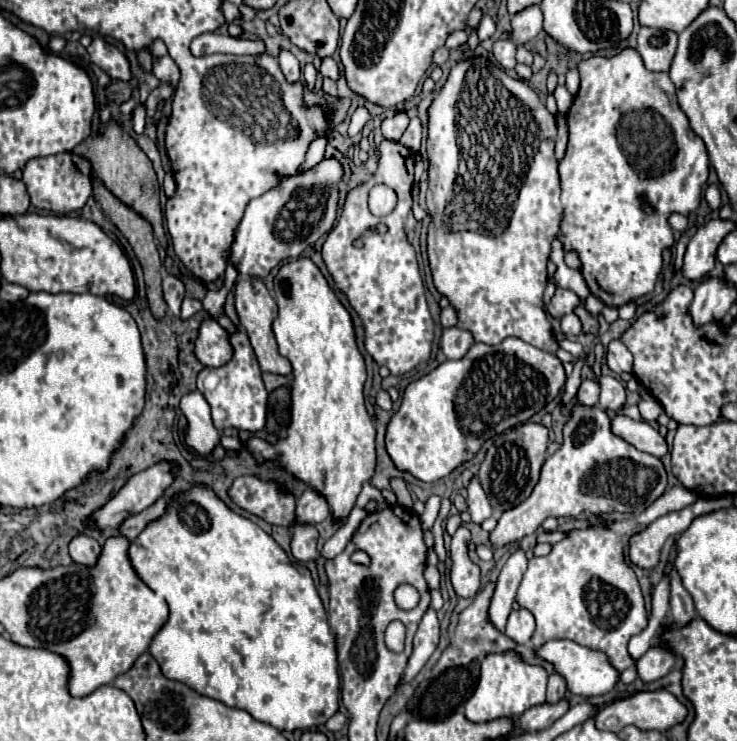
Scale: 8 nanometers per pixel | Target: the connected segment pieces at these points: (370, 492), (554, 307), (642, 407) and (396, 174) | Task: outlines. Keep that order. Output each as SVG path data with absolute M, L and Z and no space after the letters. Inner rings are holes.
M365 483L362 486L359 497L357 498L356 506L364 509L367 502L370 500L373 500L373 502L377 504L377 506L375 506L375 511L381 511L381 508L385 508L385 506L387 506L387 502L385 502L383 494L381 494L375 486L371 486L370 483Z
M557 286L557 292L551 298L551 302L547 306L547 312L553 318L563 318L565 314L571 314L577 304L581 304L581 300L579 300L579 296L573 290L567 290L567 288Z
M641 400L639 404L637 404L637 408L639 408L639 412L641 412L641 418L645 420L645 422L653 422L661 412L663 412L663 408L661 408L661 404L657 402L657 400Z
M385 142L389 148L381 148L383 154L379 156L379 168L373 178L377 184L385 184L397 194L397 206L387 216L373 216L367 206L369 188L375 180L353 188L347 194L347 202L343 206L343 214L335 222L333 230L329 232L321 256L323 262L333 276L337 288L347 296L351 308L363 322L365 330L365 348L373 356L379 366L387 366L393 376L403 376L405 372L413 370L421 362L425 362L431 354L433 342L433 320L427 308L423 282L419 276L419 266L415 258L413 246L407 242L405 236L405 220L411 212L411 184L413 184L413 152L399 142ZM375 224L387 224L387 234L373 232ZM361 238L363 246L357 248L353 242Z

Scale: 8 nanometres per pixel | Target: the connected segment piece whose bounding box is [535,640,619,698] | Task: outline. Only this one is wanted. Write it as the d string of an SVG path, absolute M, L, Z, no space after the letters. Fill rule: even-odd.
M549 640L545 642L541 648L535 650L535 654L545 660L551 662L555 672L559 672L567 684L567 690L571 694L579 694L579 696L601 696L607 694L609 690L613 690L613 686L619 682L619 672L609 664L607 656L589 648L583 648L571 640Z

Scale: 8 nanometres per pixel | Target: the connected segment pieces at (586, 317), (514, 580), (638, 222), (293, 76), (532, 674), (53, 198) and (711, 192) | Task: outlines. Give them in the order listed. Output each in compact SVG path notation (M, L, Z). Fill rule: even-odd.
M579 306L579 308L575 308L575 314L581 318L581 322L583 322L583 332L591 332L591 334L597 334L597 330L599 330L599 324L597 324L597 320L585 310L585 306Z
M519 548L517 552L511 554L511 558L505 562L505 566L499 572L495 592L487 610L493 628L499 628L499 632L505 632L507 616L511 614L515 592L519 588L519 582L525 570L527 570L527 558L525 558L525 552Z
M623 48L619 54L615 54L613 58L603 58L603 56L591 56L587 60L583 60L579 64L579 74L581 74L581 88L567 112L567 126L569 126L569 144L567 144L567 152L565 158L559 164L559 178L561 178L561 202L563 202L563 220L561 220L561 232L563 232L563 242L565 242L565 250L577 250L579 258L583 262L581 266L581 274L591 290L591 294L595 294L597 298L601 298L607 306L621 306L625 302L631 302L643 294L653 292L655 288L655 280L661 272L661 264L663 264L663 250L667 246L671 246L673 240L673 232L667 224L667 218L671 212L681 212L681 214L689 214L691 210L695 210L701 202L701 188L707 182L709 176L709 156L705 150L703 140L691 130L689 120L685 116L685 112L679 108L677 104L677 96L675 96L675 86L669 78L669 74L665 72L649 72L643 66L643 58L639 56L639 52L635 48ZM645 194L647 200L655 206L655 214L645 214L641 210L641 204L637 202L637 196Z
M281 50L281 54L279 54L279 66L281 66L281 70L283 70L283 74L285 74L285 78L289 82L299 82L301 80L299 60L291 52Z
M513 652L487 654L481 662L481 678L477 690L465 704L465 716L471 722L491 722L497 718L521 716L527 708L545 702L545 686L547 686L545 668L525 664Z
M73 152L33 158L23 168L23 182L33 206L53 214L67 214L83 208L91 196L91 164Z
M711 184L705 190L705 200L707 200L707 204L709 204L711 210L717 210L721 206L721 194L719 194L719 188L715 184Z

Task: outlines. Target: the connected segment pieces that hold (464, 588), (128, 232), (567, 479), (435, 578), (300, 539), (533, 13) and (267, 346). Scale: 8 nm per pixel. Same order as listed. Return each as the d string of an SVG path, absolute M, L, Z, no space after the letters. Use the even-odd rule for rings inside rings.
M459 526L459 530L451 538L451 586L459 598L473 598L479 590L479 566L471 562L469 558L469 540L471 534L465 526Z
M93 178L93 196L99 200L101 204L101 210L103 214L119 228L119 232L129 240L137 260L141 262L143 266L143 272L145 272L145 284L147 284L147 300L149 300L149 308L151 308L151 314L161 320L167 312L167 304L163 300L163 292L161 292L161 260L159 260L159 252L157 252L157 246L155 246L155 238L153 238L153 230L151 230L151 224L145 222L137 212L133 212L129 206L125 206L123 202L119 202L105 186L101 180Z
M575 402L571 408L571 414L563 426L563 444L553 456L549 456L545 460L545 464L541 468L539 484L535 486L535 490L531 492L531 496L525 502L503 512L495 530L489 534L489 540L491 540L493 548L503 548L507 544L519 542L523 536L533 534L543 524L543 520L549 516L577 518L583 512L589 512L589 514L621 512L627 516L637 516L645 508L649 508L665 492L665 488L667 488L667 472L659 458L655 458L647 452L639 452L635 446L631 446L623 438L615 436L611 432L611 418L607 416L607 412L603 408L599 408L599 406L587 408L579 402Z
M426 565L424 577L430 589L439 589L441 575L436 566Z
M309 524L293 526L293 540L291 540L291 554L299 562L309 562L319 556L317 548L317 530Z
M529 6L511 18L511 42L515 46L525 46L543 30L543 14L539 6Z
M239 278L235 282L235 310L239 316L241 328L247 332L247 336L251 340L251 346L255 350L255 356L259 360L261 370L273 372L273 374L283 374L283 376L291 374L291 362L277 352L277 342L275 342L273 332L271 332L271 324L277 316L277 304L271 298L267 286L259 278Z

